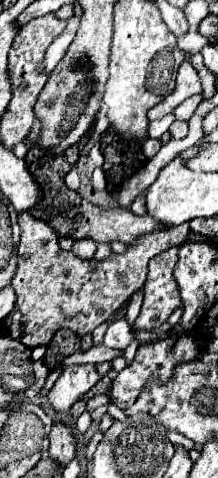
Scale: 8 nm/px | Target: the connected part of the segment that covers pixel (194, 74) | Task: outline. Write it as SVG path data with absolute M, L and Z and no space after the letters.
M186 59L186 61L182 61L182 65L178 69L178 77L176 77L174 91L158 107L152 107L148 111L148 119L154 121L154 119L164 117L166 113L172 113L176 105L180 105L184 99L192 97L194 93L202 93L200 77L198 77L198 71L192 67L192 63Z

